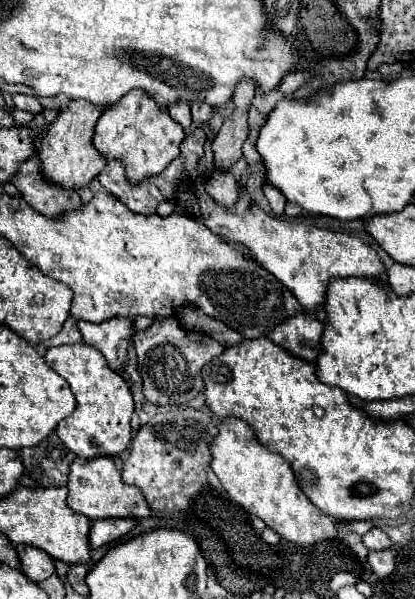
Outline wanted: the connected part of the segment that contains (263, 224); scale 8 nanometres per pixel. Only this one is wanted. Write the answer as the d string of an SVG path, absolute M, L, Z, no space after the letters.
M193 129L183 139L181 155L171 161L171 165L163 173L147 177L147 181L139 181L139 185L131 185L127 181L125 165L121 161L107 161L105 169L99 173L99 183L135 213L155 213L155 207L161 201L173 201L183 207L185 213L189 213L193 219L207 225L213 233L221 235L227 241L243 243L249 249L251 259L273 273L305 309L315 309L323 305L327 283L331 277L383 277L385 267L379 255L359 237L277 219L275 215L265 213L261 207L257 207L247 191L239 191L239 199L233 207L217 205L205 191L207 177L201 171L193 169L203 157L203 143L205 133L201 129Z

